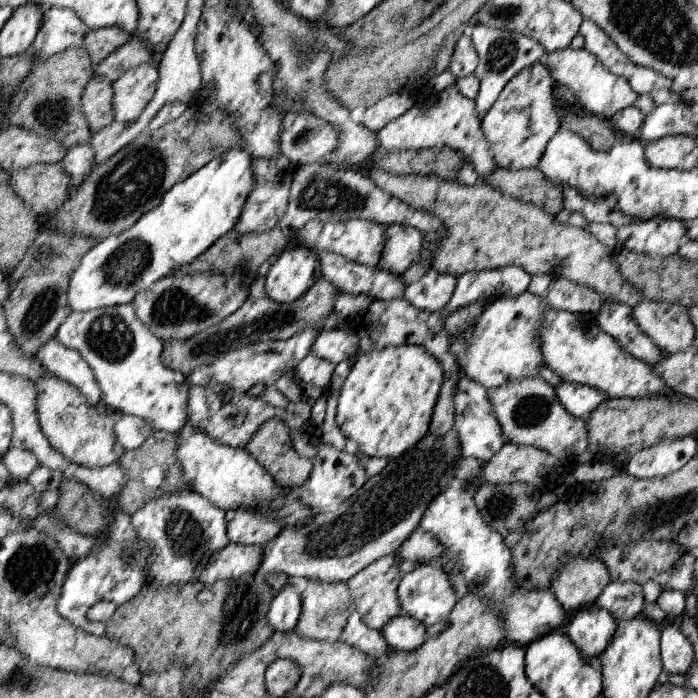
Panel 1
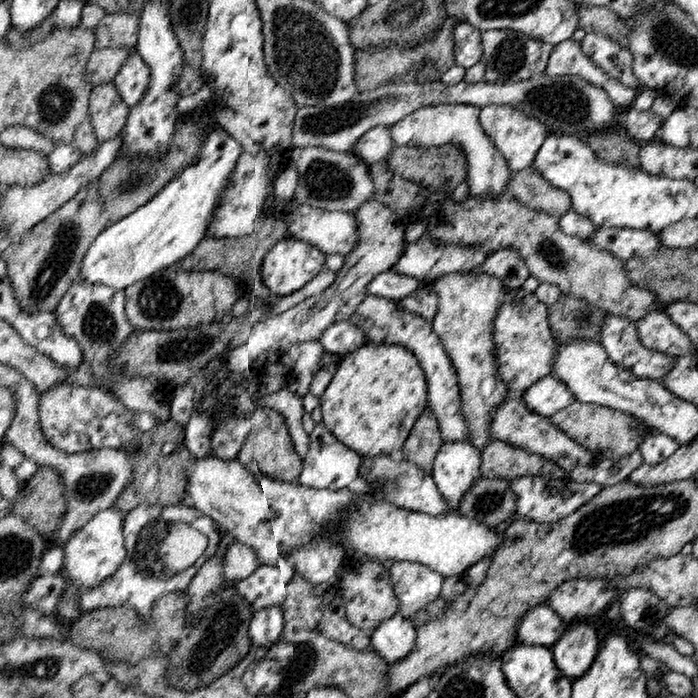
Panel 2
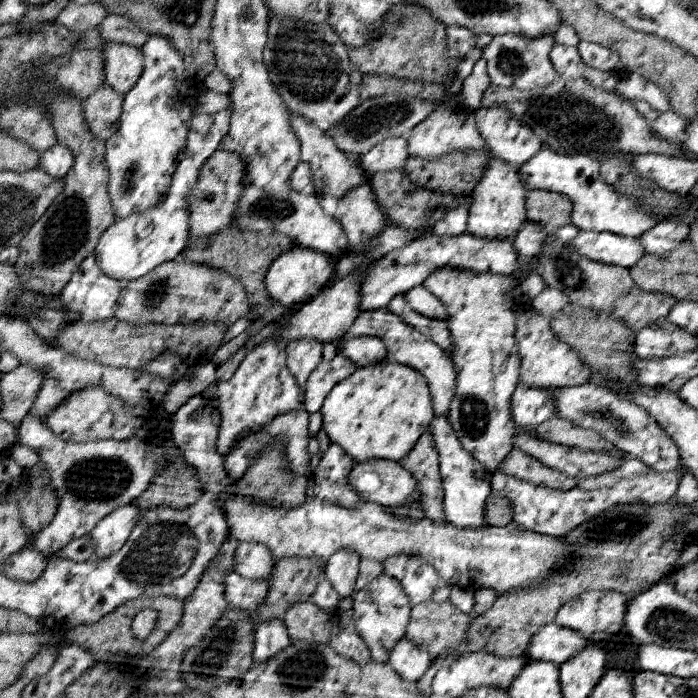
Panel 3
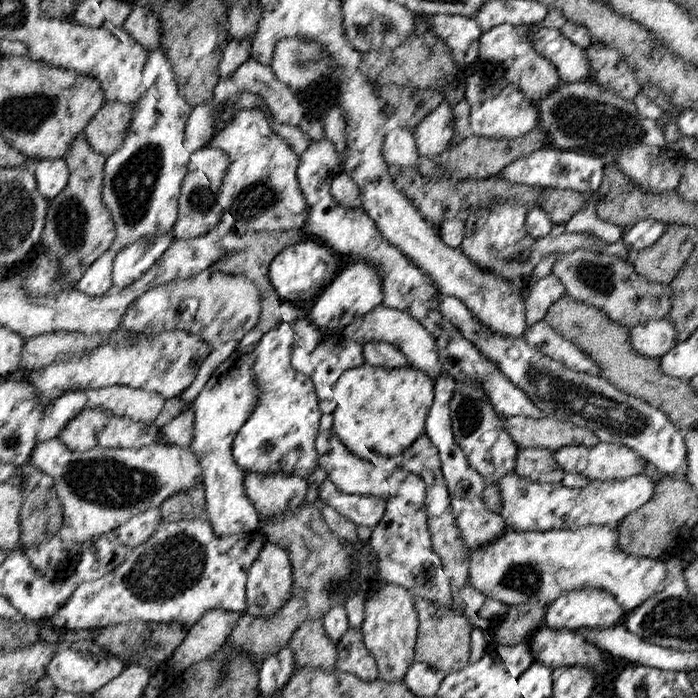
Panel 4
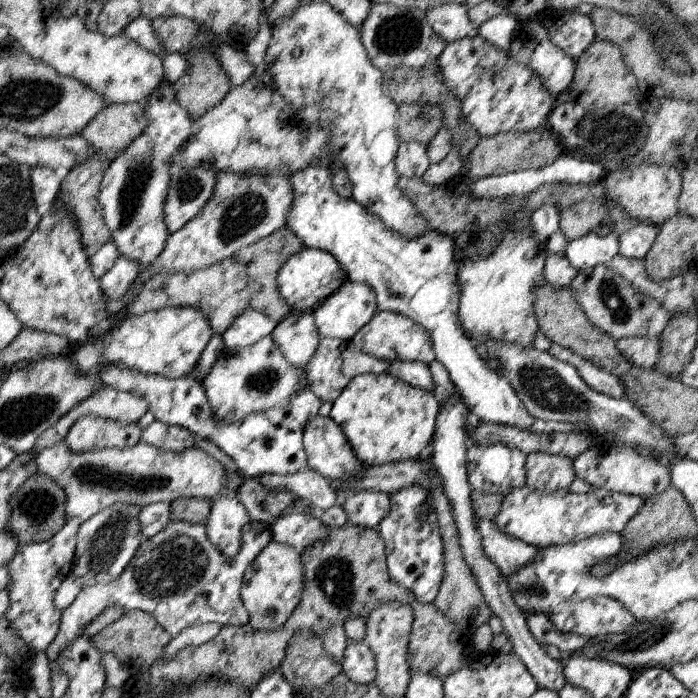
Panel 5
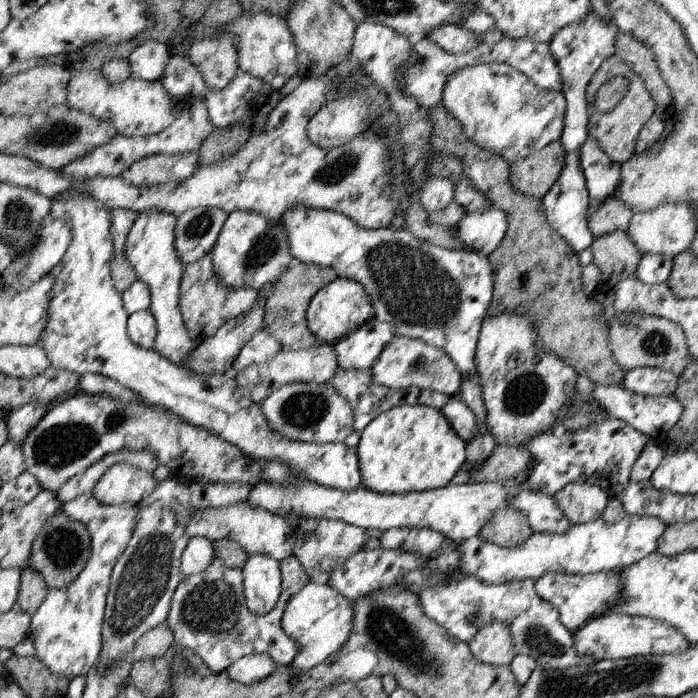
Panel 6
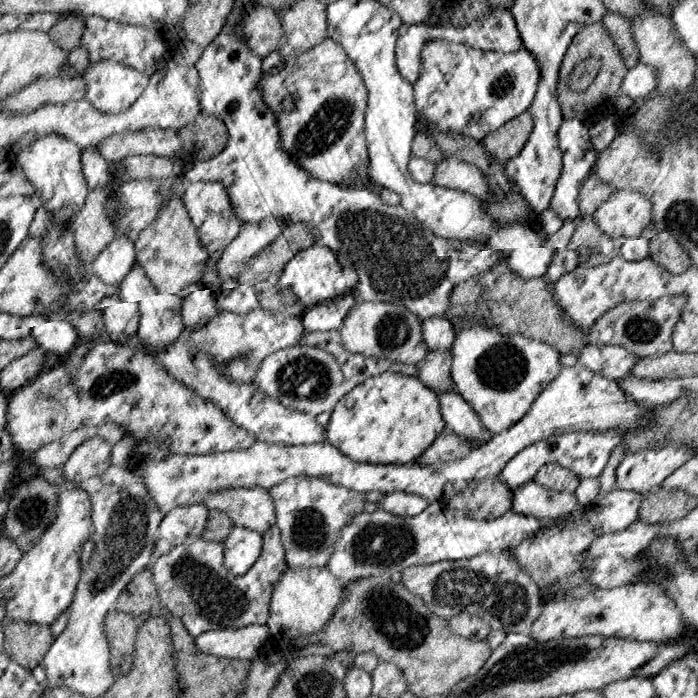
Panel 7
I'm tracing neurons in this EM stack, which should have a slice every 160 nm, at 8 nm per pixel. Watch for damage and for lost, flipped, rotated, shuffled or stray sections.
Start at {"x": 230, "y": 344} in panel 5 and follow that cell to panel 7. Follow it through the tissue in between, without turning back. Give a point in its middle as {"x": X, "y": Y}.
{"x": 236, "y": 294}

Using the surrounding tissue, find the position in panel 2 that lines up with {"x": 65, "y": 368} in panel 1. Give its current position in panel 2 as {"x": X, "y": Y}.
{"x": 54, "y": 358}

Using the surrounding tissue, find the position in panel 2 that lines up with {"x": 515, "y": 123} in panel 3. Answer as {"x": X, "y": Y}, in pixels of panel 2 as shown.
{"x": 515, "y": 116}

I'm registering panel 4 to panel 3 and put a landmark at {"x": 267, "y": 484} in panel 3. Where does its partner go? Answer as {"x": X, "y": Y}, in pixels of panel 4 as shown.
{"x": 271, "y": 490}

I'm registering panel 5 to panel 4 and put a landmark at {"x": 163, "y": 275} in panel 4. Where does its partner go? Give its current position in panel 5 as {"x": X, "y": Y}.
{"x": 159, "y": 269}

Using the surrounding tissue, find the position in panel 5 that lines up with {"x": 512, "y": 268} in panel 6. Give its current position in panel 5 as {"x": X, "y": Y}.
{"x": 487, "y": 241}

